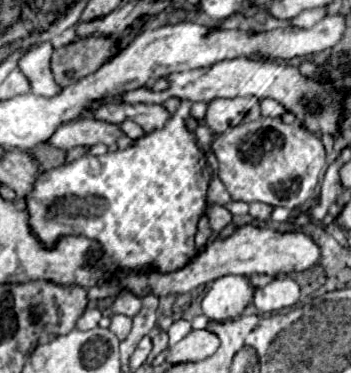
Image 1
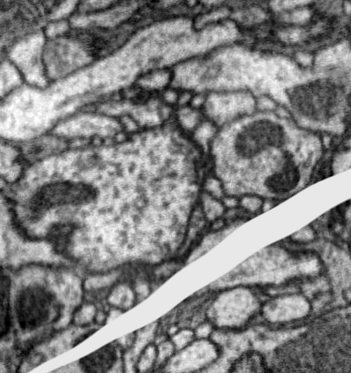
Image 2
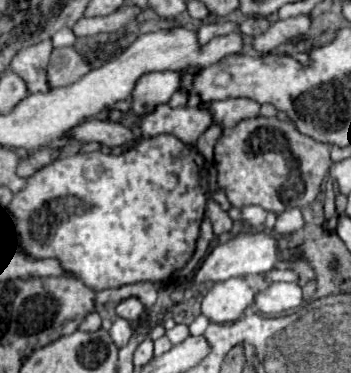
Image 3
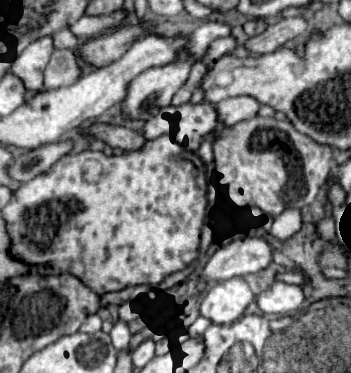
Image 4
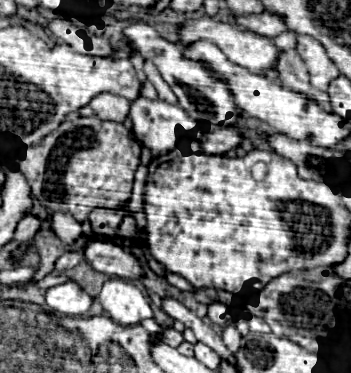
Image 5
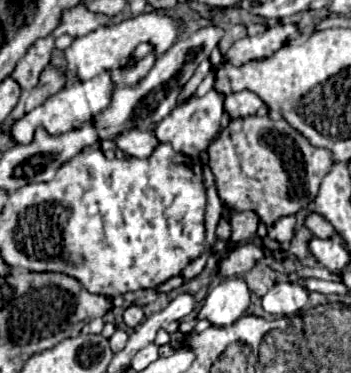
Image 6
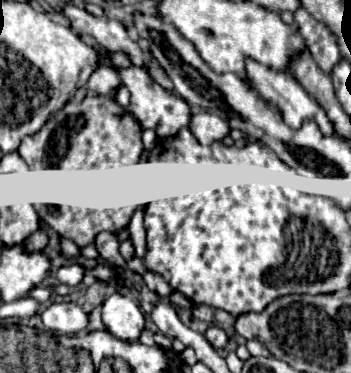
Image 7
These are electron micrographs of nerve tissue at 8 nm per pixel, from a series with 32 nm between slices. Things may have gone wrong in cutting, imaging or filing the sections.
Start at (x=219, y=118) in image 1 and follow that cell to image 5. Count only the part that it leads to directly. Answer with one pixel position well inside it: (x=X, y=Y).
(x=112, y=107)

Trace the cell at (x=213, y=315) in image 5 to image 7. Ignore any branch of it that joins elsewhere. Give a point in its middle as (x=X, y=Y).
(x=217, y=339)

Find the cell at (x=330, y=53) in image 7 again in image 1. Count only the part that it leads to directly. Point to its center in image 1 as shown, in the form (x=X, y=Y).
(x=35, y=65)

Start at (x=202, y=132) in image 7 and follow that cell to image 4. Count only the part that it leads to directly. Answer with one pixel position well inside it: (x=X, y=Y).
(x=116, y=136)

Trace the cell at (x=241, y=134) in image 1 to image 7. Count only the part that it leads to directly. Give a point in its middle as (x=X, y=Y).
(x=89, y=150)

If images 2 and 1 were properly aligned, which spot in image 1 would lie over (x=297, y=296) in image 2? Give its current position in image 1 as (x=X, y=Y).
(x=288, y=283)

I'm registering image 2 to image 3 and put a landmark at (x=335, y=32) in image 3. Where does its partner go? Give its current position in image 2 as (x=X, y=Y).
(x=332, y=28)

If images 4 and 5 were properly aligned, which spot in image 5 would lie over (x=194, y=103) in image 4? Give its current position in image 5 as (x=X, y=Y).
(x=156, y=103)

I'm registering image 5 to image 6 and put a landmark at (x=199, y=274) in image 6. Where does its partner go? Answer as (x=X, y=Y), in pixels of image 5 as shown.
(x=151, y=274)

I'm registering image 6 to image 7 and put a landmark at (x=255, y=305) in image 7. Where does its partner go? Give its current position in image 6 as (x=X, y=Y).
(x=95, y=287)

